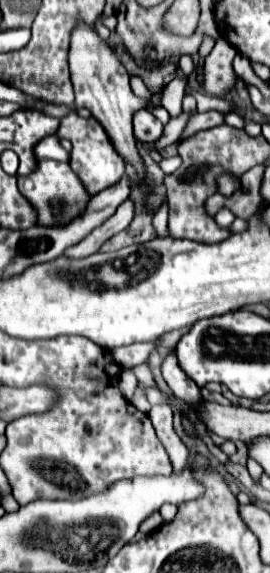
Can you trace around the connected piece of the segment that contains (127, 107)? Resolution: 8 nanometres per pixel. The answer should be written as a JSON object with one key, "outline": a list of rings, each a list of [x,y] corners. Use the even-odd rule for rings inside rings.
{"outline":[[[79,22],[71,32],[69,68],[71,68],[71,74],[73,74],[73,86],[75,86],[74,108],[76,110],[87,108],[99,120],[99,124],[105,128],[109,140],[113,142],[113,148],[117,150],[117,154],[135,168],[137,186],[141,188],[145,210],[147,212],[151,210],[151,214],[155,214],[163,206],[165,194],[161,194],[153,186],[153,182],[147,178],[147,168],[145,168],[145,162],[139,154],[137,140],[133,136],[133,114],[137,110],[147,108],[147,104],[145,104],[143,98],[139,98],[131,92],[129,74],[127,74],[125,66],[115,56],[115,50],[103,38],[99,38],[99,34],[93,26]]]}

